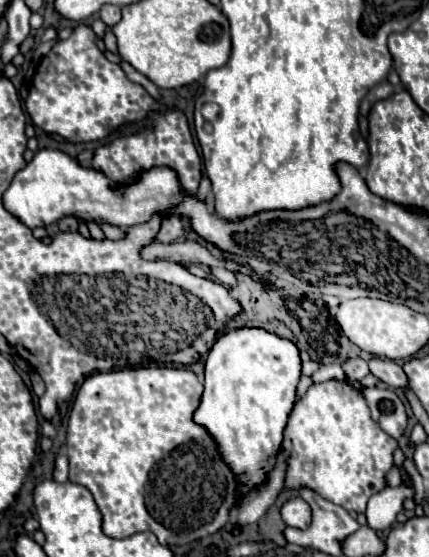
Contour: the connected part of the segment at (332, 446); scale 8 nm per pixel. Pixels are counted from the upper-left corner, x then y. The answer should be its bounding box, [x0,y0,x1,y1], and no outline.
[283,381,397,513]

